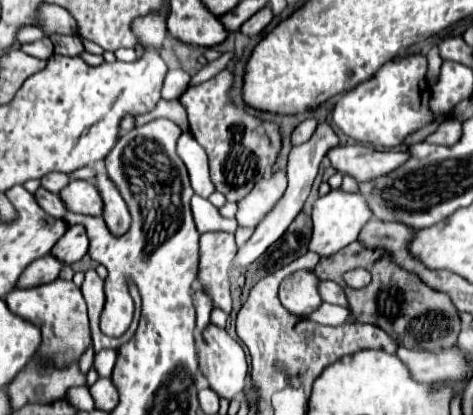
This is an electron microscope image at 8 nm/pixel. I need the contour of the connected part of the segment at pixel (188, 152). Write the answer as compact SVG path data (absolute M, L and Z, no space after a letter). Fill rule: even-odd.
M184 132L180 136L180 140L178 140L178 156L182 158L182 162L188 168L194 192L198 196L202 196L202 198L208 198L216 188L214 188L214 184L212 184L212 180L208 176L208 158L206 158L206 152L194 140L192 134Z

